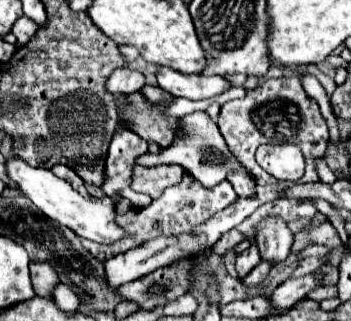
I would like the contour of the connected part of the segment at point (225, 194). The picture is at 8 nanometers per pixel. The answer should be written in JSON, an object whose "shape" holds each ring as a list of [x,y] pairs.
{"shape":[[[184,173],[182,181],[178,185],[168,187],[162,193],[162,197],[152,201],[148,207],[138,209],[138,211],[128,211],[128,213],[118,217],[118,223],[130,233],[130,237],[122,239],[122,243],[118,241],[114,245],[98,245],[98,243],[92,243],[88,239],[80,239],[80,241],[94,257],[104,261],[104,259],[110,259],[110,257],[114,257],[114,255],[118,255],[122,251],[132,249],[132,245],[140,245],[146,239],[154,239],[156,235],[176,235],[180,231],[188,231],[188,229],[192,229],[192,227],[196,227],[200,223],[206,223],[216,211],[222,211],[224,207],[234,203],[236,197],[238,195],[236,195],[236,191],[232,189],[232,185],[228,181],[222,181],[212,191],[208,191],[194,177],[190,177],[190,173]]]}

